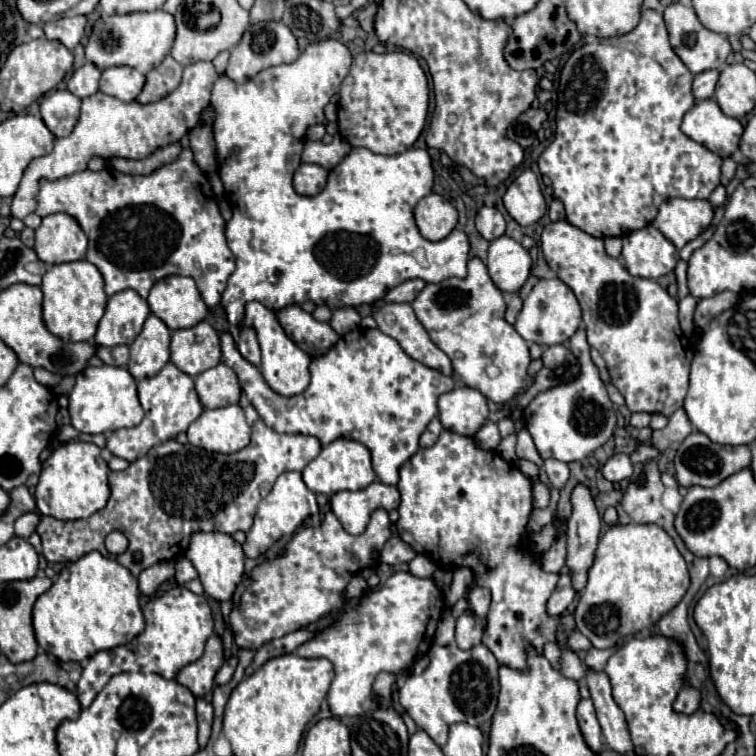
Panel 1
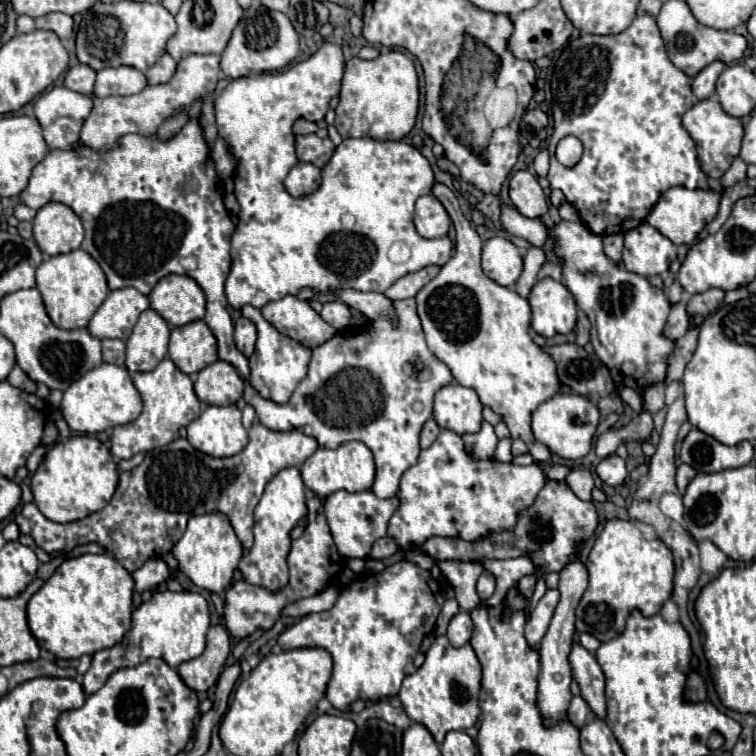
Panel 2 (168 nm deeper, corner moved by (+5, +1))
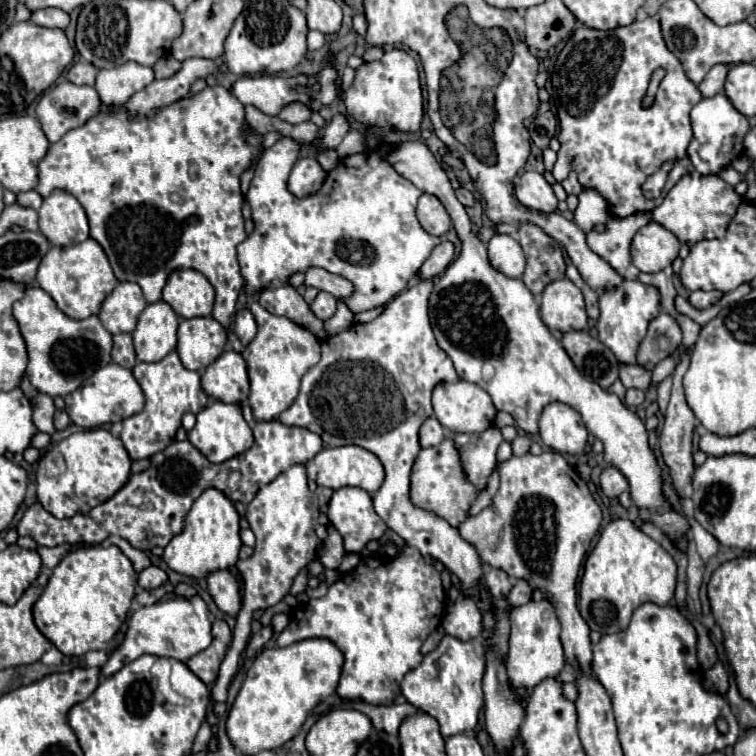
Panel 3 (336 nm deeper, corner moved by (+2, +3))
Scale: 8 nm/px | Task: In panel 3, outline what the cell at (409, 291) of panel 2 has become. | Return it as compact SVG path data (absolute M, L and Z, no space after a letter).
M449 240L441 242L439 246L435 246L435 250L431 252L431 256L429 256L429 258L425 260L425 264L421 266L419 276L425 278L425 280L431 280L431 278L443 274L445 268L451 264L453 256L455 256L455 246L453 246L453 242L449 242Z

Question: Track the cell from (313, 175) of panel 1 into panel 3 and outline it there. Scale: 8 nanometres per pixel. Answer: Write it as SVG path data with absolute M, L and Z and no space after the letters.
M299 158L289 176L289 190L297 198L305 198L309 194L315 194L323 186L325 176L327 172L315 158Z

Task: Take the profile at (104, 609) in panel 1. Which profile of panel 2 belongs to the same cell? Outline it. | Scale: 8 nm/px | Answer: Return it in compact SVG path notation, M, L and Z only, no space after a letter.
M82 554L64 560L28 602L28 626L40 648L72 660L118 644L132 626L134 580L108 554Z

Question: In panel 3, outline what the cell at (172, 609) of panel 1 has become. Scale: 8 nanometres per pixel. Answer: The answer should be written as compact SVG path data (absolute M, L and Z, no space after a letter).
M199 596L159 600L151 606L137 608L127 620L127 634L123 644L109 656L109 660L103 666L103 674L111 676L119 672L125 664L133 662L143 654L165 656L165 658L171 656L181 662L187 662L191 656L199 654L211 644L211 622L207 614L209 614L207 604Z

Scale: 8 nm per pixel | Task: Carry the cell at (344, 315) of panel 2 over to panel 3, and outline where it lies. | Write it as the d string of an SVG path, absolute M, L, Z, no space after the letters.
M319 292L317 298L309 304L309 308L319 320L329 320L335 314L335 310L337 310L337 298L333 294Z

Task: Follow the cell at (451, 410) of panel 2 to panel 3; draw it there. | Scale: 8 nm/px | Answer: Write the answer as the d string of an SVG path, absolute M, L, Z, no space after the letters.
M457 380L453 384L439 384L433 390L433 412L437 416L437 420L441 422L441 426L445 426L451 432L465 432L465 434L475 434L475 432L483 432L487 428L493 426L497 410L489 398L489 394L467 380Z

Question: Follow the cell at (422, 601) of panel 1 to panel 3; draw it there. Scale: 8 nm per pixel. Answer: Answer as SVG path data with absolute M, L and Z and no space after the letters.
M403 544L399 556L383 560L377 556L361 556L359 564L339 576L321 598L311 598L305 606L291 612L289 626L279 634L277 644L289 646L305 638L329 638L345 654L345 664L337 694L341 698L361 698L369 704L391 704L401 694L403 676L423 660L421 646L427 636L441 624L445 612L445 592L435 566L425 564L419 550Z

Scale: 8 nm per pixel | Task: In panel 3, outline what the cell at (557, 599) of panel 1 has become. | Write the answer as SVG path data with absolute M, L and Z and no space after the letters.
M549 600L527 602L525 606L511 608L511 638L507 654L507 674L515 688L535 688L545 678L561 672L565 666L565 654L559 640L559 620Z

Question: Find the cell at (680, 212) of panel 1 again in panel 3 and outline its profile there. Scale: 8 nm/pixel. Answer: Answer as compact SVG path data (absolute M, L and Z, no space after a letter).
M685 174L667 194L661 206L657 206L651 214L653 220L671 230L681 242L695 244L701 240L711 238L723 238L731 218L735 216L737 206L743 202L743 198L733 190L731 184L723 182L719 176L695 176Z

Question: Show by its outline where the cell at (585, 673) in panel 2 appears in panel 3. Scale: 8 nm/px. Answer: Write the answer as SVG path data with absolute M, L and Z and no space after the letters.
M559 452L511 456L499 464L499 476L501 486L493 496L493 502L475 518L467 518L459 526L459 532L475 546L485 564L499 568L513 578L527 580L533 590L545 594L555 606L561 622L561 642L567 662L591 674L593 654L589 626L577 610L575 582L585 552L599 532L601 508L593 500L587 484L583 484Z

